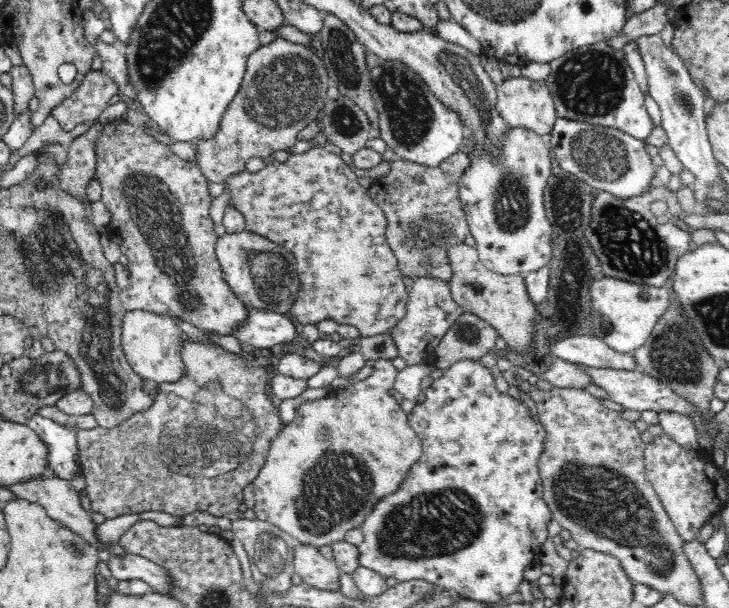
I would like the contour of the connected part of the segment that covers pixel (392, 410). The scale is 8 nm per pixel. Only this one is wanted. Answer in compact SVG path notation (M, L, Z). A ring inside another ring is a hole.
M375 360L371 377L344 386L344 388L333 389L323 399L311 403L304 402L302 404L297 411L295 419L283 427L271 442L269 451L266 454L265 466L253 481L256 503L252 506L251 510L254 512L255 518L258 518L258 520L267 520L286 534L294 537L300 545L304 547L316 547L319 550L323 546L332 546L340 543L349 531L358 529L364 523L365 516L374 510L376 504L384 496L388 496L388 494L392 494L392 492L396 492L400 488L400 483L408 475L412 465L416 464L420 459L423 448L422 439L414 432L414 429L409 424L407 413L400 409L399 403L388 393L388 390L393 388L398 372L392 360Z

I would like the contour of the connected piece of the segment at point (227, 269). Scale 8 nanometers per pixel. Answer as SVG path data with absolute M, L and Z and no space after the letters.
M252 231L226 232L218 236L215 255L222 266L224 280L247 307L289 316L300 282L292 256L284 248Z

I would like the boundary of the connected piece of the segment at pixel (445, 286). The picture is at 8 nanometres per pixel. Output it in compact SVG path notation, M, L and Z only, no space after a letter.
M416 278L409 289L406 314L400 319L390 333L398 347L400 358L408 365L427 363L434 365L435 348L446 334L452 323L464 314L464 309L452 298L449 283L436 278Z

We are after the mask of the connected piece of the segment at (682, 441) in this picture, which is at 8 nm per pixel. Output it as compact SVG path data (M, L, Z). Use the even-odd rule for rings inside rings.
M662 412L658 416L661 422L660 426L664 429L665 434L675 440L676 444L680 444L681 448L687 452L700 453L703 451L700 443L698 443L697 431L689 418L667 412Z

